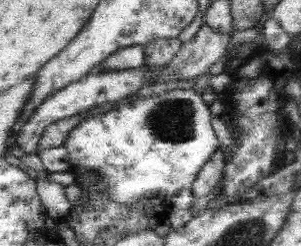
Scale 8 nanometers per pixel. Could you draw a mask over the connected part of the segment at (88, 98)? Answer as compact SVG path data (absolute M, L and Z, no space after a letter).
M136 68L133 70L119 70L108 74L93 72L81 80L64 86L60 91L48 96L40 104L40 107L34 110L34 113L28 118L28 121L25 121L25 124L21 127L21 134L18 136L20 149L24 153L34 154L37 151L41 135L44 133L47 125L66 117L83 113L104 102L118 101L131 93L136 93L138 89L146 87L146 85L148 85L148 76L142 72L142 68Z

